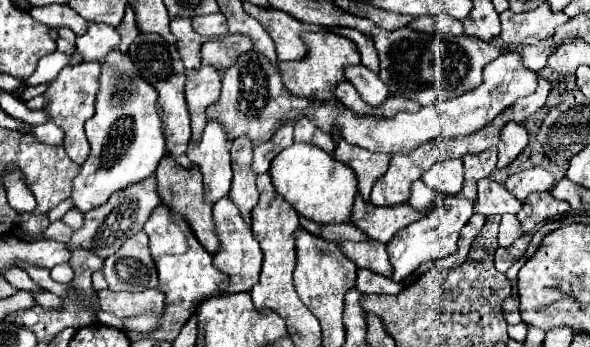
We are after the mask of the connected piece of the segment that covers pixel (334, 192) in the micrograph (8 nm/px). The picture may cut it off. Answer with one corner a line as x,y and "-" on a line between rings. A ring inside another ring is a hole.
292,143
282,149
270,165
270,177
276,191
304,217
316,223
346,223
352,209
358,181
344,163
334,161
332,155
312,143

